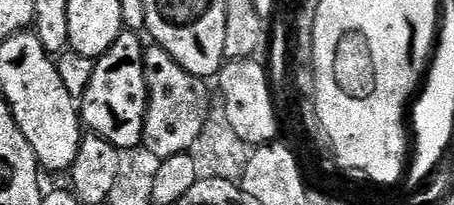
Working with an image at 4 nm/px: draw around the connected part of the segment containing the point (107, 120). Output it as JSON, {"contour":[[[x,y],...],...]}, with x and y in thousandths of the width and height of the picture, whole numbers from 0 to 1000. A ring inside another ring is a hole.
{"contour":[[[273,146],[247,229],[207,293],[200,390],[178,478],[178,600],[194,644],[220,659],[264,737],[304,717],[315,693],[324,546],[324,400],[315,332],[319,210],[295,151]]]}

